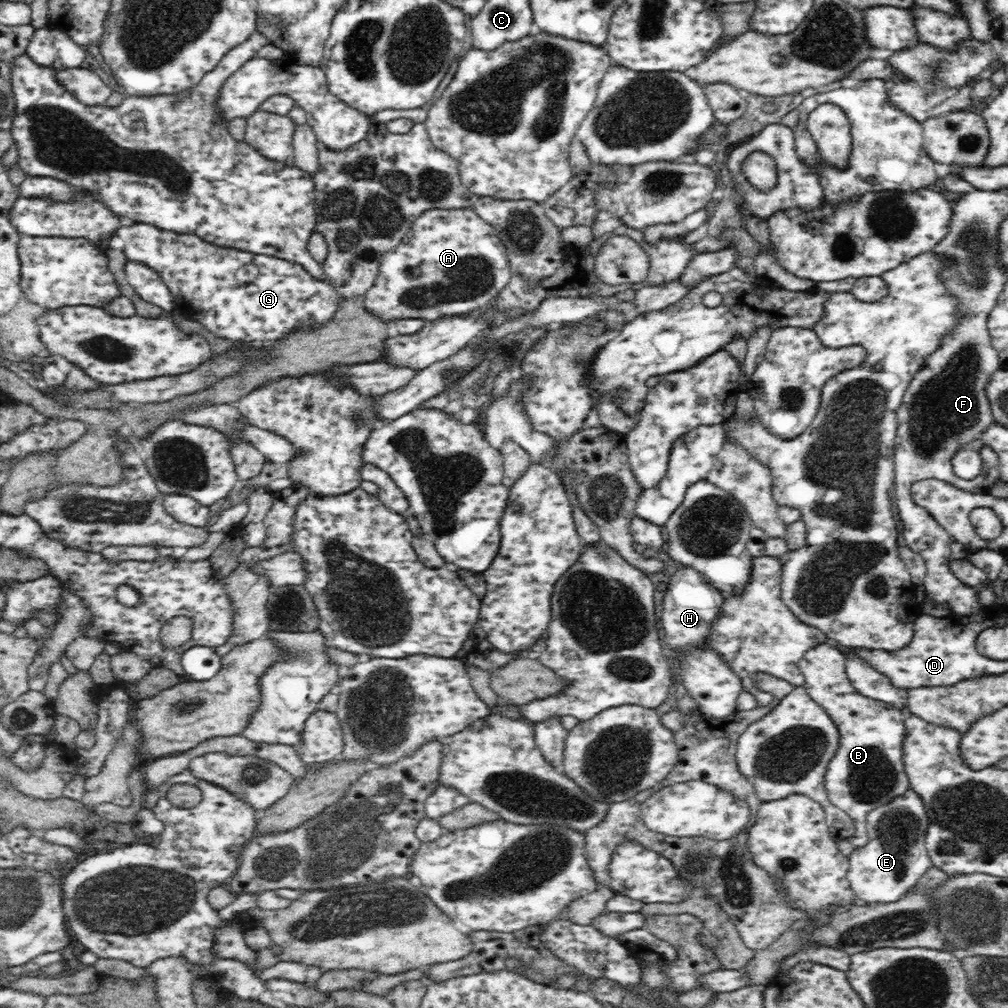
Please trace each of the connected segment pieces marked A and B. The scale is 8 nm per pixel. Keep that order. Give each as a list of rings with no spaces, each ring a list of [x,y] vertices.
[[[473,209],[426,210],[414,220],[410,232],[393,249],[382,254],[378,276],[362,297],[362,306],[386,321],[394,318],[432,321],[448,314],[470,314],[495,300],[508,284],[513,275],[504,274],[504,268],[508,268],[508,265],[508,251],[496,234],[495,227],[486,221],[482,222]]]
[[[829,641],[807,650],[799,661],[799,669],[805,678],[806,693],[838,729],[838,750],[826,768],[824,786],[830,802],[853,818],[856,834],[849,841],[857,849],[869,841],[866,818],[870,810],[888,804],[911,786],[902,762],[904,716],[900,709],[855,691],[846,672],[846,659],[835,643]]]

